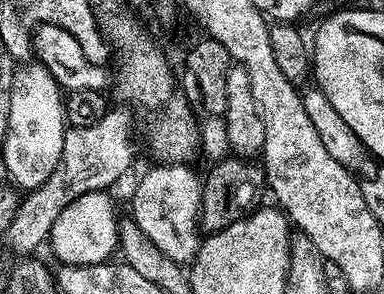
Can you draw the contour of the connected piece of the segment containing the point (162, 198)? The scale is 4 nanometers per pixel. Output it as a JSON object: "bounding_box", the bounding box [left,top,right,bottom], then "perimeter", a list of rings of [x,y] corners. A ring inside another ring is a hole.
{"bounding_box":[130,164,203,264],"perimeter":[[[155,164],[155,167],[136,184],[135,195],[131,198],[130,217],[137,224],[137,228],[141,228],[141,232],[145,232],[145,236],[149,236],[149,240],[153,240],[153,244],[157,244],[157,248],[161,248],[161,252],[169,256],[169,260],[180,264],[194,262],[201,241],[203,183],[200,175],[195,175],[191,168],[187,164]]]}

